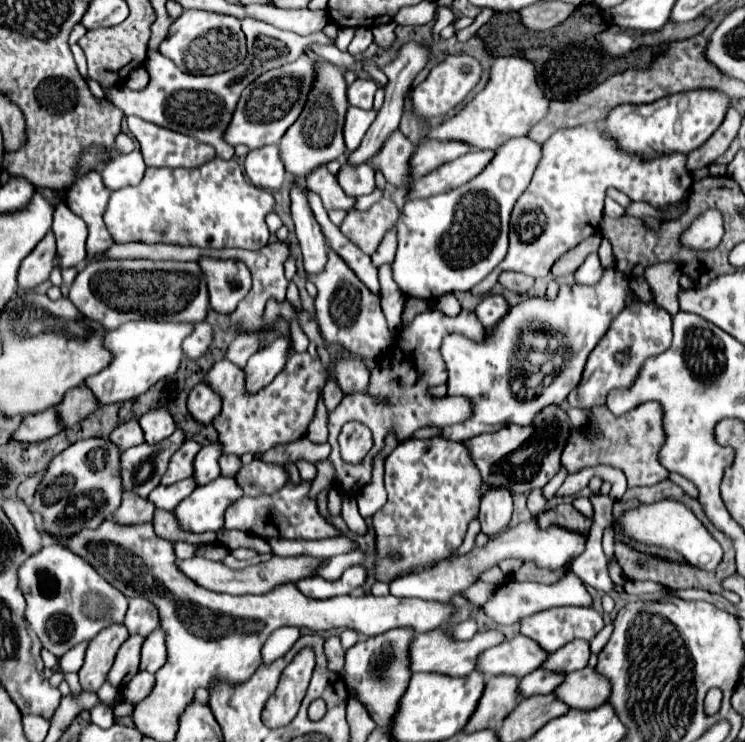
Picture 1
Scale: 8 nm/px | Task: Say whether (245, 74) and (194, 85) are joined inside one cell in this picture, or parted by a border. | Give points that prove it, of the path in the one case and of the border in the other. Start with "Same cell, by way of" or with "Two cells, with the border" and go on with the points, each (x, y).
Same cell, by way of (219, 82)

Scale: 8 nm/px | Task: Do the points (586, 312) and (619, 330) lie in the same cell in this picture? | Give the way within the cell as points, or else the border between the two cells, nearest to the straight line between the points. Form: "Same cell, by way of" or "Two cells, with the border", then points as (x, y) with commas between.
Two cells, with the border (569, 394), (579, 385), (591, 352), (599, 343), (599, 340), (607, 333), (611, 322), (628, 306), (628, 303)

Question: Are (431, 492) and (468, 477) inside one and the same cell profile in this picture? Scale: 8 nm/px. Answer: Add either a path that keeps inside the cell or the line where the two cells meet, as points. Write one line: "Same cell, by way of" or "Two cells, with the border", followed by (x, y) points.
Same cell, by way of (451, 494), (460, 494)

